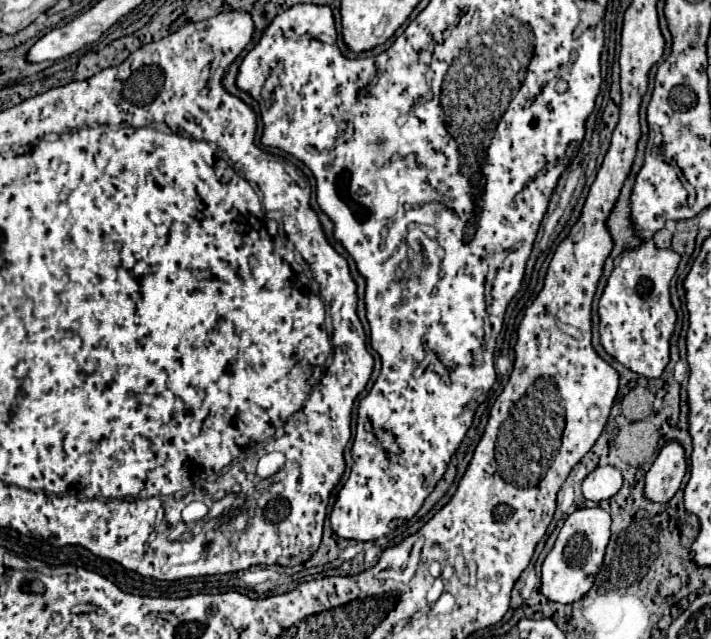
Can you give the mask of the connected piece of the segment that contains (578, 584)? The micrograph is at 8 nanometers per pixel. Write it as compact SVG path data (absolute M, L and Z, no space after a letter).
M578 509L564 521L552 551L542 563L540 591L550 601L566 605L588 593L604 559L604 551L610 539L610 521L610 513L606 513L604 509Z

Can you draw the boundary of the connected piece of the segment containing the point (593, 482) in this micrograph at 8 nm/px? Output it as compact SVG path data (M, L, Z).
M596 467L584 481L582 481L582 493L590 501L602 501L616 495L622 487L622 473L612 467Z

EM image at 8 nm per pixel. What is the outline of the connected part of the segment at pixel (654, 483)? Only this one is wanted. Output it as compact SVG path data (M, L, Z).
M666 443L650 471L646 473L644 497L652 503L668 503L674 493L680 489L680 483L686 473L684 449L678 443Z

